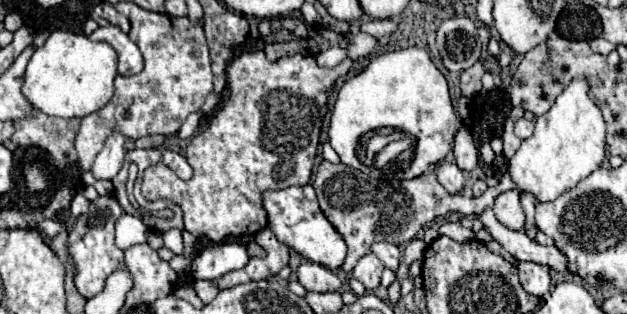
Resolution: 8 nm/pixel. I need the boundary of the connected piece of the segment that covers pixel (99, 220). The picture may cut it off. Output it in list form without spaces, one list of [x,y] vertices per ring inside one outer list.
[[[100,196],[96,202],[90,204],[90,212],[76,220],[68,236],[66,246],[74,262],[74,286],[84,298],[92,298],[94,294],[98,294],[112,270],[124,268],[124,252],[114,244],[114,220],[122,214],[124,210],[114,196]]]

